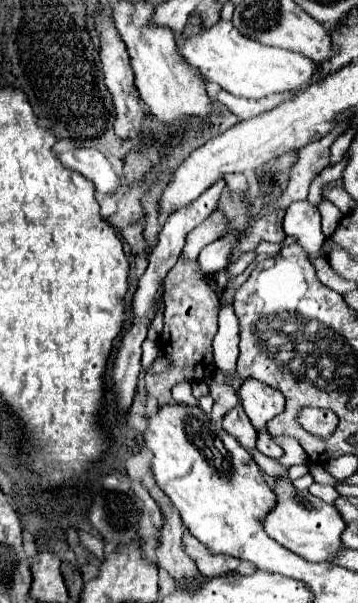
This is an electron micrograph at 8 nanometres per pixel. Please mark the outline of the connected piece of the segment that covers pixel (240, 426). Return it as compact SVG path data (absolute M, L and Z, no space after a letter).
M235 406L233 410L229 410L225 416L223 416L223 428L235 436L243 448L247 450L253 450L255 448L255 440L257 440L257 432L255 428L249 424L249 418L245 416L243 408L241 406Z

